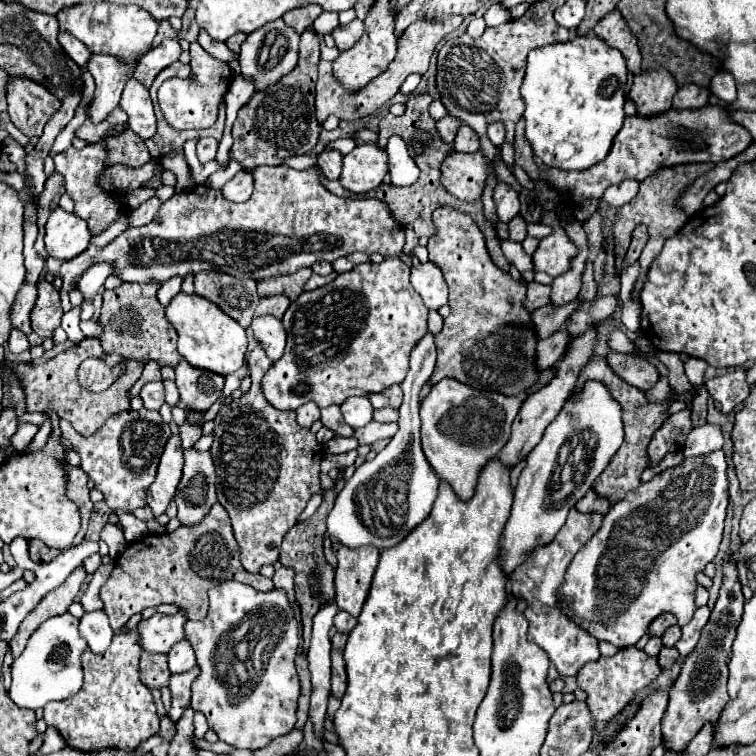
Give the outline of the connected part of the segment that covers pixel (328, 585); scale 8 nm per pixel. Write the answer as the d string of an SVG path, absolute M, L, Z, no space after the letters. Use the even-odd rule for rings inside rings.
M328 489L324 493L324 501L318 507L318 511L310 519L294 525L284 535L284 541L282 541L282 547L280 547L280 561L282 561L282 565L292 567L296 571L296 603L302 609L304 653L306 653L308 641L310 641L312 617L316 615L316 611L320 609L320 605L324 605L324 603L328 603L328 601L334 599L334 569L326 563L324 553L322 553L322 541L324 541L324 531L326 531L326 517L328 517L328 513L332 509L332 503L334 503L334 491Z

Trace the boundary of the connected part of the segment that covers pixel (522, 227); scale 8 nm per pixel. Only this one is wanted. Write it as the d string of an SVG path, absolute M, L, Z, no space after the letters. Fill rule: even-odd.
M516 215L510 223L508 223L508 239L510 241L524 241L526 237L526 221L522 215Z

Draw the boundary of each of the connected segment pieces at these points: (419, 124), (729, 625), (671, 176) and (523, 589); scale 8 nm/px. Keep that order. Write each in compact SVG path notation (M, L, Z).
M428 93L410 97L408 103L406 103L406 113L404 113L402 117L394 117L392 113L388 113L386 117L382 117L382 121L380 121L380 125L378 125L378 141L380 141L380 143L386 143L392 135L400 135L400 137L408 143L408 149L410 149L412 157L416 159L416 163L418 163L418 167L420 167L420 179L418 179L414 185L410 185L410 187L396 187L396 185L384 185L384 183L382 183L382 185L378 185L376 189L368 191L364 197L384 199L384 201L390 205L396 221L398 221L400 225L410 223L410 225L414 227L414 233L416 233L418 237L430 237L430 235L432 235L432 231L434 231L434 227L432 227L432 211L438 209L438 207L446 207L446 205L448 205L448 207L452 207L452 209L456 209L456 211L460 211L460 213L470 215L470 217L474 219L474 223L478 225L478 229L480 229L480 231L484 233L484 237L486 237L488 253L492 255L492 261L494 261L498 267L504 267L504 271L508 271L510 263L508 263L508 259L502 255L500 241L498 241L498 237L496 237L494 225L488 223L488 221L484 219L484 215L482 215L482 203L464 203L464 201L460 201L460 199L450 195L441 184L440 163L444 161L446 155L452 153L454 147L452 147L452 145L444 145L444 143L440 141L438 131L436 131L436 127L434 127L436 123L434 123L434 119L428 115L428 105L430 105L430 101L432 101L432 97L430 97Z
M734 559L722 561L722 573L724 579L710 621L706 623L696 649L684 659L680 677L676 679L670 691L670 701L662 717L662 737L666 741L666 747L672 751L682 751L684 747L688 747L688 743L694 739L700 727L710 721L716 721L724 705L728 703L728 661L732 657L732 643L736 639L736 629L742 617L744 595L738 579L738 565Z
M692 163L692 165L676 165L676 167L666 167L666 169L660 169L656 171L656 175L650 175L648 179L644 179L640 183L640 191L636 195L636 199L632 199L628 205L620 207L620 213L616 217L616 223L614 223L614 237L616 237L616 273L620 275L620 269L622 267L622 257L626 255L626 249L630 245L630 239L632 239L632 231L638 227L638 225L646 225L648 231L650 231L650 241L646 243L642 255L640 255L640 265L644 271L648 271L648 265L652 263L652 259L658 255L658 251L662 251L662 243L670 237L674 237L680 227L686 223L686 215L676 207L676 199L680 195L680 191L684 187L688 187L696 177L700 177L700 173L706 173L710 171L714 165L710 163Z
M574 507L564 527L556 533L556 537L550 543L540 545L532 553L528 553L526 561L510 573L512 595L518 599L520 597L526 599L526 619L530 623L528 641L536 643L538 647L546 651L548 659L556 665L562 677L576 675L584 663L600 657L598 641L566 615L564 605L560 603L560 595L558 595L572 557L578 553L580 547L584 547L584 543L590 541L590 537L600 529L600 525L602 525L600 513L580 513Z

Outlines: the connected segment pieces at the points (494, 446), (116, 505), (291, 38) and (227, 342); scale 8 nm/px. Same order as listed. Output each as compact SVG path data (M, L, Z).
M448 377L438 381L422 399L420 419L424 455L432 469L438 473L438 477L448 481L452 489L460 495L460 499L470 499L474 495L480 467L484 467L488 459L496 457L510 439L510 425L522 401L524 399L512 399L500 393L482 395L476 389L460 383L458 379Z
M120 411L104 421L104 425L90 437L78 435L68 421L60 421L64 439L78 449L82 457L82 469L94 479L96 489L102 491L106 505L112 511L136 511L146 505L146 489L156 475L156 467L164 445L170 437L170 427L162 421L158 411Z
M282 17L266 23L264 27L252 31L240 49L240 67L244 77L252 77L256 81L256 89L266 89L268 85L280 81L286 71L292 71L298 59L298 43L300 35L288 27Z
M180 291L166 307L166 319L178 333L178 353L198 369L214 371L220 375L230 375L242 367L246 353L246 329L240 327L232 317L228 317L216 303L192 293Z

